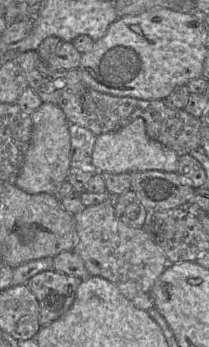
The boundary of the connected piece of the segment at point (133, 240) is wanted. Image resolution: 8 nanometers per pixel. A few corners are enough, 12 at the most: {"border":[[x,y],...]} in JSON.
{"border":[[114,199],[74,215],[89,275],[135,307],[153,307],[172,263],[148,231],[123,223]]}

